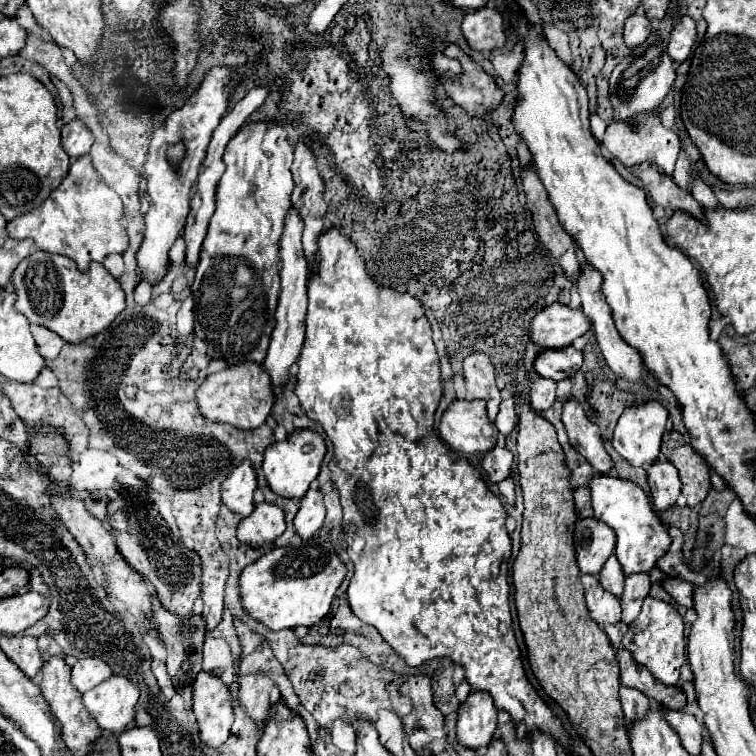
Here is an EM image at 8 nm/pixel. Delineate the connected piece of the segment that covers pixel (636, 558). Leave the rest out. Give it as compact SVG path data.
M613 473L605 475L593 475L587 483L591 491L591 505L593 505L593 517L601 523L609 525L617 535L617 547L615 555L625 571L625 575L631 573L649 573L655 567L655 561L669 549L671 537L667 533L667 527L661 525L659 515L653 511L645 491L629 481L621 479Z

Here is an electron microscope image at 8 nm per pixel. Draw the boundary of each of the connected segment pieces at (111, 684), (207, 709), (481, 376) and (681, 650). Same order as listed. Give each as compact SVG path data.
M111 675L83 693L83 705L107 733L121 733L135 717L139 689L123 675Z
M201 671L193 685L193 713L199 723L199 739L207 747L219 749L233 725L233 703L229 687L211 673Z
M473 353L463 361L463 375L467 385L467 399L485 399L489 421L495 421L495 415L501 405L501 393L495 383L495 367L485 353Z
M647 597L643 603L643 609L639 617L629 625L629 631L623 637L623 647L633 653L633 659L641 665L645 665L651 675L669 687L675 687L679 683L679 667L685 661L685 635L683 635L685 623L679 611L659 599Z

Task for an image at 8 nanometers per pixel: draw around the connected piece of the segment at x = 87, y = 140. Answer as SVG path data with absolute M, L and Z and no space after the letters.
M79 119L63 125L61 129L61 145L67 151L67 155L71 159L77 159L81 155L87 155L91 145L93 145L93 135L91 131L85 127L85 123L81 123Z

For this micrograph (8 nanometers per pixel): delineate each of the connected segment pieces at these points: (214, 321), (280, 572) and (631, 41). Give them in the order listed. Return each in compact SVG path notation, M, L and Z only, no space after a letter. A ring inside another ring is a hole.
M247 123L231 139L223 161L227 169L219 181L217 209L209 221L209 233L203 241L195 283L191 285L195 297L195 337L205 343L211 359L229 365L263 363L275 327L279 299L279 241L295 187L291 177L293 147L287 143L287 133L275 123Z
M319 537L299 547L273 547L273 551L267 551L241 571L241 607L249 617L263 623L271 631L291 629L297 625L311 627L327 615L331 599L343 577L345 565L339 561L335 549Z
M633 13L629 15L629 19L625 19L625 33L623 39L627 43L627 47L635 47L639 43L643 43L649 37L651 31L651 23L643 13Z

